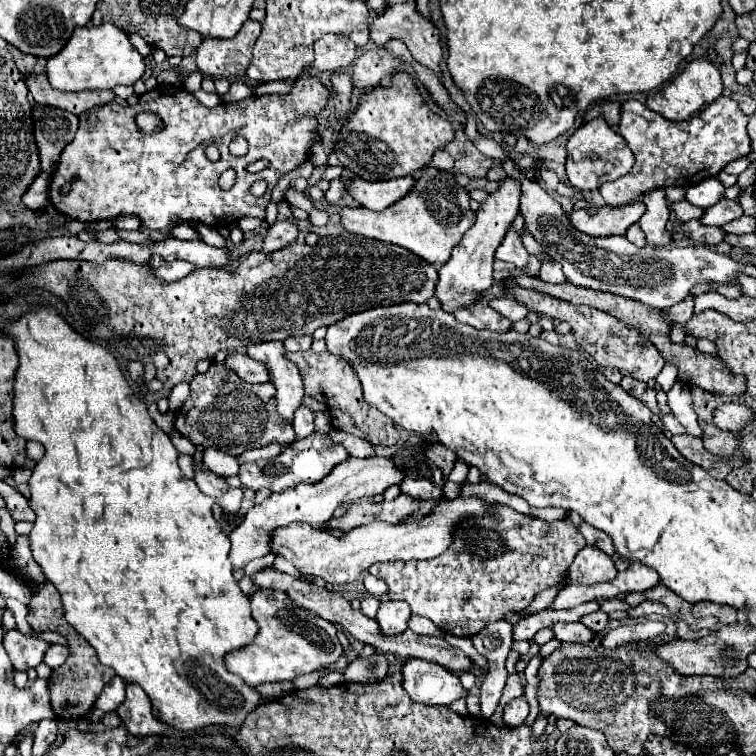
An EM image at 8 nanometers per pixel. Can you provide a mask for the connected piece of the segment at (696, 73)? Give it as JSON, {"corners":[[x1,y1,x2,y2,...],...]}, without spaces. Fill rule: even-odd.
{"corners":[[696,59,696,61,690,61,686,69,680,75,676,75,670,83,666,83,660,91,648,95,646,107,670,121,684,121,694,117,700,109,706,109,720,95,722,95,722,81,720,81,718,69,704,59]]}

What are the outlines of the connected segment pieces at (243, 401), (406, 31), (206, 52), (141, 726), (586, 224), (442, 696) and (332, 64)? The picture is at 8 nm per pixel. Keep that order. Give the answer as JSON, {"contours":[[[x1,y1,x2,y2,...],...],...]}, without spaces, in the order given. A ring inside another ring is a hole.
{"contours":[[[212,363,204,375,196,375,190,381,190,395,186,403,178,409,174,427,188,437,194,445,226,449,230,455,238,457,244,451,266,447,270,443,292,443,294,429,274,413,274,385,262,383,252,385,242,381,230,371,226,363]],[[410,1,410,3,400,3,400,5,392,5,388,7,382,15,374,17,372,25,370,25,370,39,376,43,376,45,384,45,388,39,402,39,406,43,406,47,410,49,412,57,430,67,432,71,436,71,440,75,440,59,442,59,442,47,440,47,440,39,438,39,438,31,436,27,424,17,420,15,418,7,416,7,416,1]],[[248,19,232,39,204,39,196,51,198,69,208,77,244,79,260,29,258,21]],[[126,685,126,699,116,713,120,715,124,727,136,737,164,735,164,733,179,734,169,725,162,725,156,721,156,717,152,715,150,699,142,693,142,689,138,689,138,685]],[[642,201,622,205,622,207,588,207,570,213,570,221,578,231,590,233,594,237,608,237,608,235,624,235,630,225,634,225,646,207]],[[408,659,402,665,402,675,402,687,416,703,450,705,468,695,456,673,426,659]],[[326,33,320,41,314,43,316,59,312,69,316,71,344,71,352,65,356,57,356,45,346,37,338,33]]]}

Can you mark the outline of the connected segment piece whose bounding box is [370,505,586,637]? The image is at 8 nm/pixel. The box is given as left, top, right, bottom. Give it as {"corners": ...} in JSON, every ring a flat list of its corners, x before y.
{"corners":[[494,505,482,517,468,517,458,523,454,531,450,549,446,549,436,559,426,561,388,561,388,563,374,563,370,573,384,579,390,587,390,599,404,599,412,607,412,613,428,617,436,627,444,633,452,633,458,637,472,637,484,625,492,621,504,619,506,613,522,611,530,601,536,597,538,591,566,583,568,567,572,565,576,553,586,547,586,539,580,535,576,525,570,523,566,517,564,521,546,523,542,519,532,519,522,515,508,505]]}

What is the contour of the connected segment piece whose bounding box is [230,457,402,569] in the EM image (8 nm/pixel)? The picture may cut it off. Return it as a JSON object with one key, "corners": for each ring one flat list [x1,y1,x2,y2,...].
{"corners":[[388,457,346,459,314,485,298,485,296,489,288,489,286,493,272,493,264,503,252,507,240,527,230,533,230,561,234,569,244,569,252,559,268,555,274,529,286,527,290,523,308,523,312,527,322,527,332,517,336,507,350,505,362,497,380,495,386,491,386,487,398,485,398,481,402,481,402,473,398,473,396,465]]}

